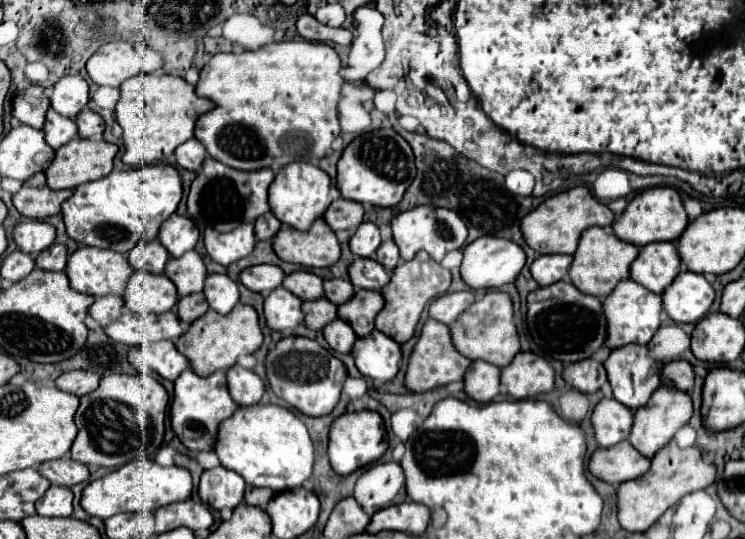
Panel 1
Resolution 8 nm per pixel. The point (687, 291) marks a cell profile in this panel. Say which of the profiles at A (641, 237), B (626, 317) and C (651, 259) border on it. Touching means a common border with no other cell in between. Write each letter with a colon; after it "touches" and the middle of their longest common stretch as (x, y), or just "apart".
A: apart
B: touches (662, 305)
C: touches (673, 280)

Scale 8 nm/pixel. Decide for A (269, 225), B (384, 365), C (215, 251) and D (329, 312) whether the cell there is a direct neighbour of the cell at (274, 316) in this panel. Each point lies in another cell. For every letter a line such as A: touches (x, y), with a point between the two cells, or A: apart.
A: apart
B: apart
C: apart
D: touches (304, 313)

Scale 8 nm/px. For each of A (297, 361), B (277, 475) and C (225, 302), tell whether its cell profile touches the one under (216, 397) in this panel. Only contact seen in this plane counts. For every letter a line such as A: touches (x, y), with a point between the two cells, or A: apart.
A: apart
B: touches (220, 427)
C: apart

